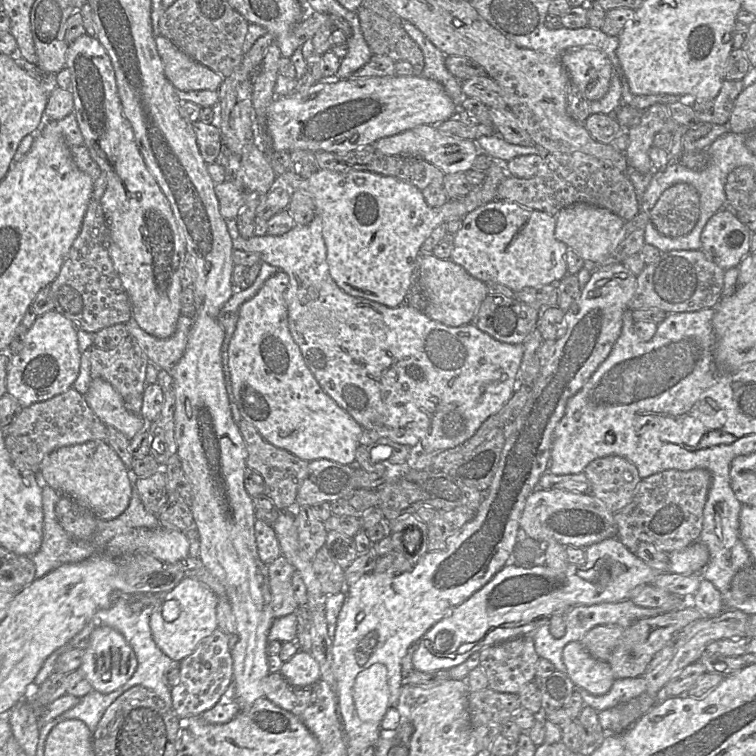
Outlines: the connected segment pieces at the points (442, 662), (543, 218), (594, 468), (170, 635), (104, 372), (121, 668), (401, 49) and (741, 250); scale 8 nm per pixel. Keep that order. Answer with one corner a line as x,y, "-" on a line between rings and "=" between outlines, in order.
608,538
599,543
592,544
584,549
586,560
583,564
574,565
568,564
567,568
564,571
557,571
547,567
543,563
536,563
533,566
521,566
514,562
507,563
501,570
499,570
490,581
488,581
482,588
473,593
467,600
462,604
454,608
447,616
442,620
437,622
433,627
431,627
425,635
419,640
419,647
413,654
413,665
414,669
421,672
435,672
439,670
449,670
455,666
458,666
465,662
473,653
479,652
484,648
487,648
492,645
499,644
501,642
510,640
512,638
531,635
533,632
544,623
548,623
549,619
554,614
565,614
567,611
574,606
590,606
601,603
615,603
630,599
631,592
641,585
652,584
654,579
664,572
659,572
650,566
648,566
644,561
639,559
634,552
630,551
625,547
618,538
=
493,200
465,215
462,221
462,227
455,234
450,259
461,265
474,278
483,282
502,284
516,293
526,287
558,284
568,274
565,259
568,247
555,238
555,216
527,209
517,203
=
616,455
593,460
583,473
590,482
590,493
612,513
632,500
642,480
633,463
=
185,578
163,595
162,604
150,617
152,637
170,659
180,662
191,655
198,644
218,628
216,607
219,597
199,581
=
128,335
113,349
92,346
90,350
92,378
110,383
123,399
143,395
150,361
135,338
=
100,626
89,637
89,645
85,649
79,669
93,691
108,694
122,687
132,677
137,666
136,654
124,636
111,627
=
363,5
357,14
364,40
373,55
385,55
395,62
407,61
412,64
415,75
422,76
423,53
400,25
387,21
=
723,207
711,217
702,231
702,250
715,264
726,271
738,267
743,258
751,253
752,234
731,209

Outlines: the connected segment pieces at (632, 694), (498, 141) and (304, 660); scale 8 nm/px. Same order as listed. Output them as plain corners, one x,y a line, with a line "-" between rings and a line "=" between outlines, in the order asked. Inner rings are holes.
642,676
615,679
609,692
603,695
593,695
577,685
574,685
574,689
581,695
585,705
600,712
643,694
646,690
646,681
=
498,134
492,136
481,136
475,141
483,153
489,155
495,160
508,162
509,160
528,154
540,155
545,157
549,152
542,147
536,145
520,146
506,142
=
299,650
289,661
283,663
282,676
294,687
307,688
321,679
318,662
310,652

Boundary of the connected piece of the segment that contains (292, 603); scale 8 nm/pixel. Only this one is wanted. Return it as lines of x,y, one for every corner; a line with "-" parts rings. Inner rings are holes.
281,555
267,569
274,618
295,613
299,607
292,585
295,568

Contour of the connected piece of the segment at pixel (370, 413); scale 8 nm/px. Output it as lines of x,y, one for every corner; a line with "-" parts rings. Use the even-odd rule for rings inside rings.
319,215
309,224
295,225
280,236
243,238
235,219
226,219
226,225
234,249
255,252
263,263
254,283
246,289
236,289
218,314
218,322
224,331
221,346
223,369
229,369
228,348
237,327
240,307
256,295
269,277
283,271
289,276
285,300
288,327
293,340
321,388
363,429
375,430
382,438
389,438
396,443
441,452
470,439
483,422
497,413
516,391
524,343
500,342
473,323
459,327
444,325
406,303
390,308
343,292
329,273

